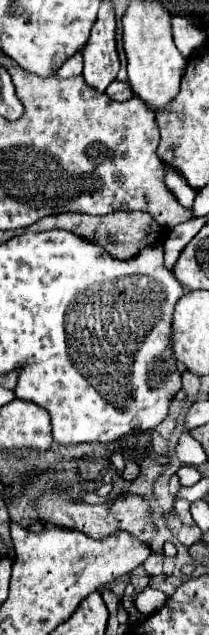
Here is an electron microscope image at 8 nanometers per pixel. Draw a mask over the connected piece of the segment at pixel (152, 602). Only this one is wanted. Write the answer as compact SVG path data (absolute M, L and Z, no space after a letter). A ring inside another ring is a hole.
M146 586L134 600L134 604L136 604L136 608L140 610L142 616L154 614L156 610L160 610L164 606L164 602L166 602L166 596L160 590L154 590L150 586Z

